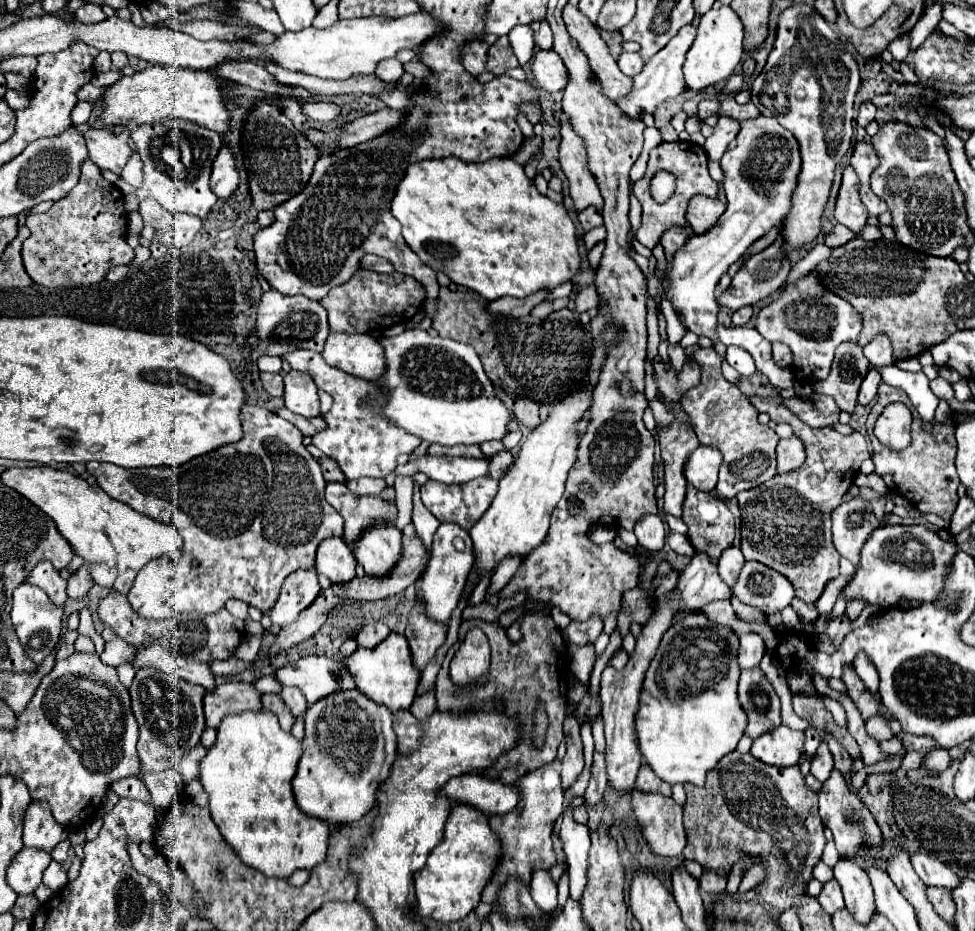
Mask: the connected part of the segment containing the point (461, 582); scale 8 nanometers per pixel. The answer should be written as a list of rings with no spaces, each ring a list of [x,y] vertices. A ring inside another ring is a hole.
[[[441,524],[439,530],[435,532],[431,558],[417,580],[417,594],[415,594],[417,600],[427,608],[427,616],[431,616],[431,620],[449,624],[451,614],[461,600],[471,566],[473,566],[473,550],[471,550],[469,532],[455,524]]]

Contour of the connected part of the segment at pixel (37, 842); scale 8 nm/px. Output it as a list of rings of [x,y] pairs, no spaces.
[[[31,802],[23,822],[23,844],[51,852],[63,838],[67,838],[67,832],[53,820],[51,806],[47,802]]]

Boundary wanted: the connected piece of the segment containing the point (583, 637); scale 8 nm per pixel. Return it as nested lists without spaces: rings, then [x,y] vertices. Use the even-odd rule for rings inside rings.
[[[595,614],[585,622],[571,622],[561,634],[567,644],[583,646],[583,644],[593,644],[601,634],[601,630],[603,630],[603,620]]]

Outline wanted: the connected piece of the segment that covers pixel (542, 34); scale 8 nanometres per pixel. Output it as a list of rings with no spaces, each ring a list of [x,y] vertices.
[[[545,20],[541,22],[541,28],[539,28],[539,32],[535,34],[535,42],[537,42],[537,46],[539,46],[541,50],[551,50],[553,36],[551,36],[551,28],[549,28],[549,24],[547,24]]]

